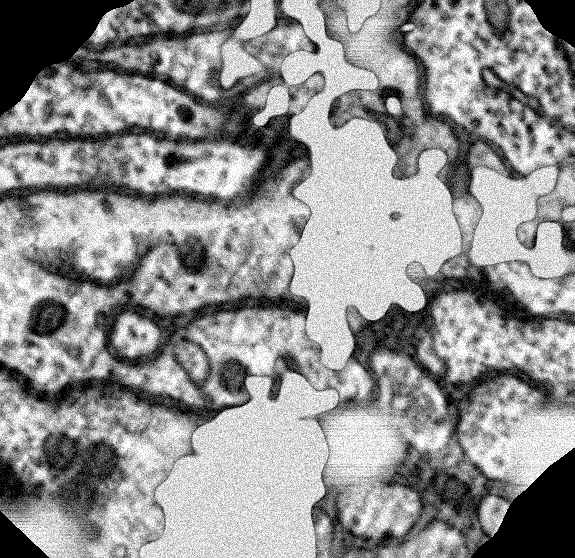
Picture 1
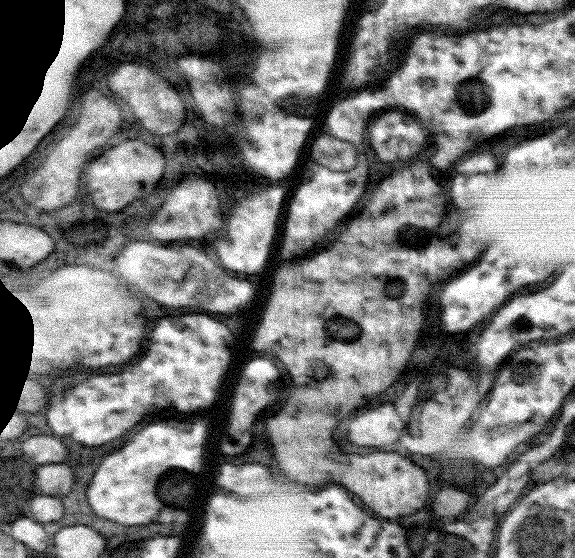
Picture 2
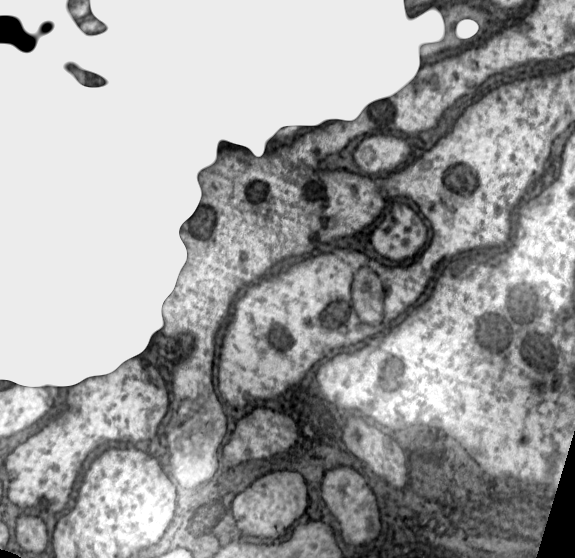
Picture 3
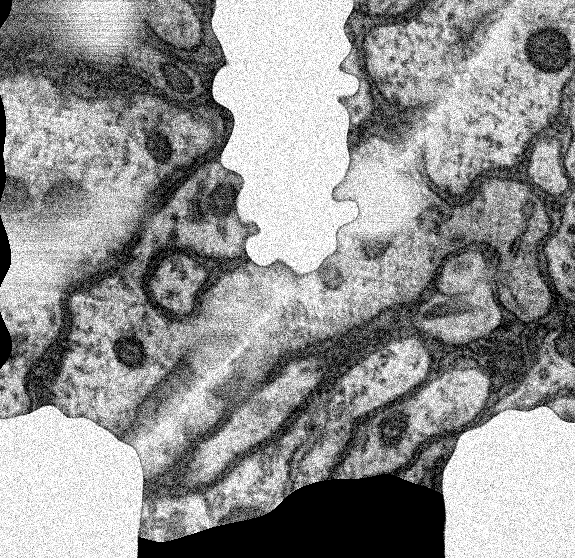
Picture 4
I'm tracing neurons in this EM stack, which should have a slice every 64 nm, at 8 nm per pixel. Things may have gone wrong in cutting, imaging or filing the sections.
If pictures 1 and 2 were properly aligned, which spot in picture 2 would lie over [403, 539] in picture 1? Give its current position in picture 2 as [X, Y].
[83, 163]

